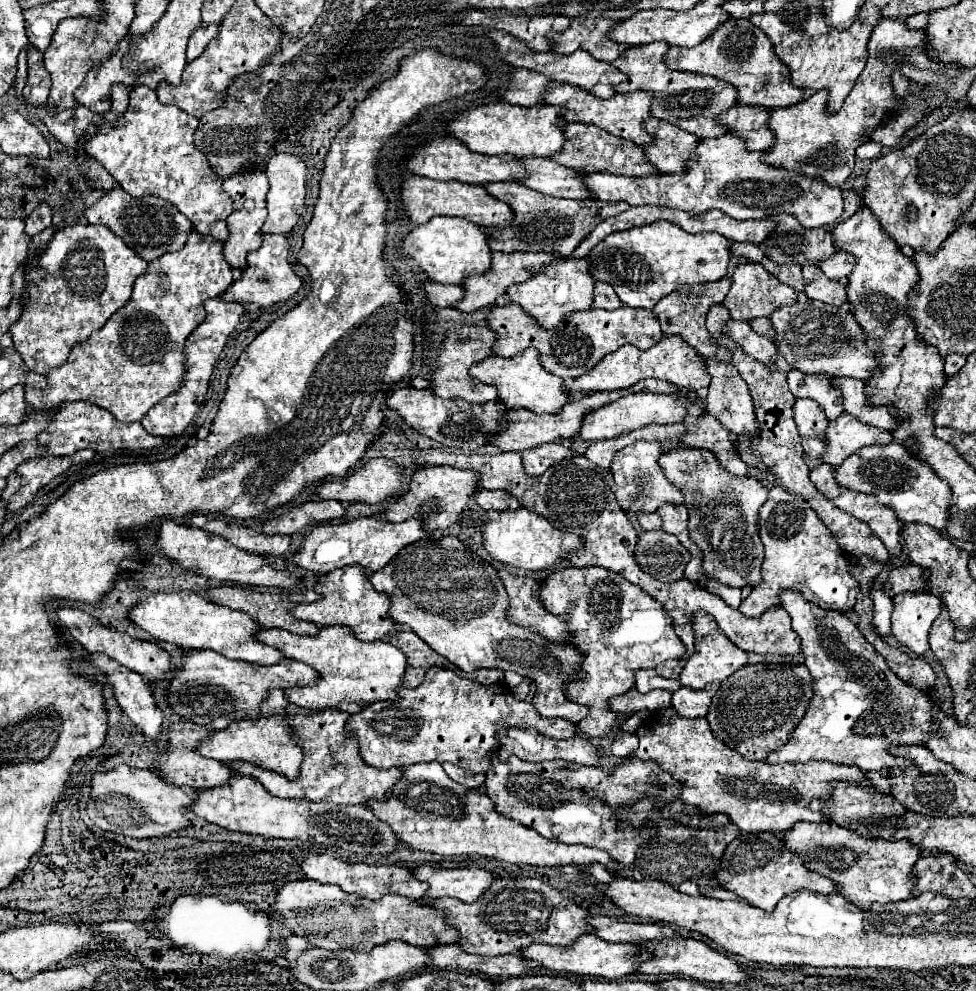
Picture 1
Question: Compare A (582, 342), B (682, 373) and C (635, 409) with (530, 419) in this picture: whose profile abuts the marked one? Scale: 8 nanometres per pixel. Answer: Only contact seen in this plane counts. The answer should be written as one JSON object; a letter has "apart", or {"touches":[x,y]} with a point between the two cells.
{"A":"apart","B":{"touches":[636,383]},"C":{"touches":[616,401]}}

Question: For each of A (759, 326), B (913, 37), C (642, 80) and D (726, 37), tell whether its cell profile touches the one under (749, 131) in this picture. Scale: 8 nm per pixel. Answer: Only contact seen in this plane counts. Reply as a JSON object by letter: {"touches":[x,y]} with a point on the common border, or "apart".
{"A":"apart","B":{"touches":[771,129]},"C":{"touches":[722,113]},"D":{"touches":[755,105]}}

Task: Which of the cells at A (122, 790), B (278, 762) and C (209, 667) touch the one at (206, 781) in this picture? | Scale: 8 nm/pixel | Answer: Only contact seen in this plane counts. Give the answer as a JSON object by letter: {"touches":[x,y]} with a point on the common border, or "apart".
{"A":{"touches":[169,781]},"B":{"touches":[209,757]},"C":{"touches":[199,723]}}

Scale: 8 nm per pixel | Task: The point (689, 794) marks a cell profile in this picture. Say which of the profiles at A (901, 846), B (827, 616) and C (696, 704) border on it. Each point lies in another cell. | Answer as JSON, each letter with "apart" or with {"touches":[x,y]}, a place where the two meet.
{"A":{"touches":[807,821]},"B":{"touches":[818,759]},"C":{"touches":[685,716]}}

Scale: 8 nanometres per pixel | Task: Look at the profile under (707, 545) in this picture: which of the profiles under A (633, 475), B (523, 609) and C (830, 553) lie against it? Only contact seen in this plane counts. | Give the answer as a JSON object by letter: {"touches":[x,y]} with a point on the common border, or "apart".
{"A":{"touches":[669,480]},"B":"apart","C":{"touches":[760,539]}}

